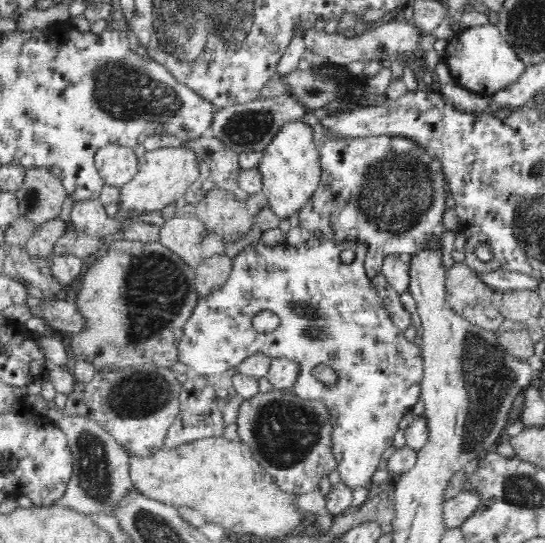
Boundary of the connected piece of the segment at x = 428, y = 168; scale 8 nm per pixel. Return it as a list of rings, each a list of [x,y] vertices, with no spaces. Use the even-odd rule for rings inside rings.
[[[316,131],[316,148],[320,154],[320,165],[321,165],[321,182],[313,194],[313,198],[309,200],[309,204],[303,207],[299,212],[299,226],[304,229],[304,232],[309,235],[317,235],[321,239],[331,241],[357,241],[363,243],[367,247],[367,254],[365,258],[365,267],[369,277],[377,277],[382,274],[383,264],[385,259],[391,255],[406,254],[409,256],[419,256],[423,252],[432,250],[441,254],[445,248],[443,248],[443,240],[445,240],[445,232],[447,227],[443,224],[445,218],[445,212],[447,208],[447,202],[449,202],[449,194],[451,194],[451,187],[449,187],[448,172],[445,171],[445,163],[439,157],[433,156],[429,152],[429,149],[424,144],[419,143],[417,139],[407,135],[401,135],[395,133],[380,134],[373,136],[362,137],[361,139],[329,139],[318,137],[318,131]]]

